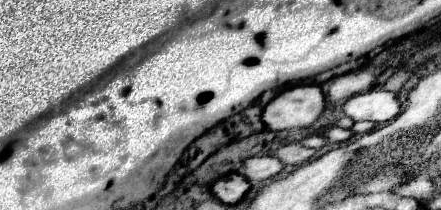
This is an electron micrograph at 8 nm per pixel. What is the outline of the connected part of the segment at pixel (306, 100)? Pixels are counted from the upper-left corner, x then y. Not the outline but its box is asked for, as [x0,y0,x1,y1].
[262,86,324,130]

